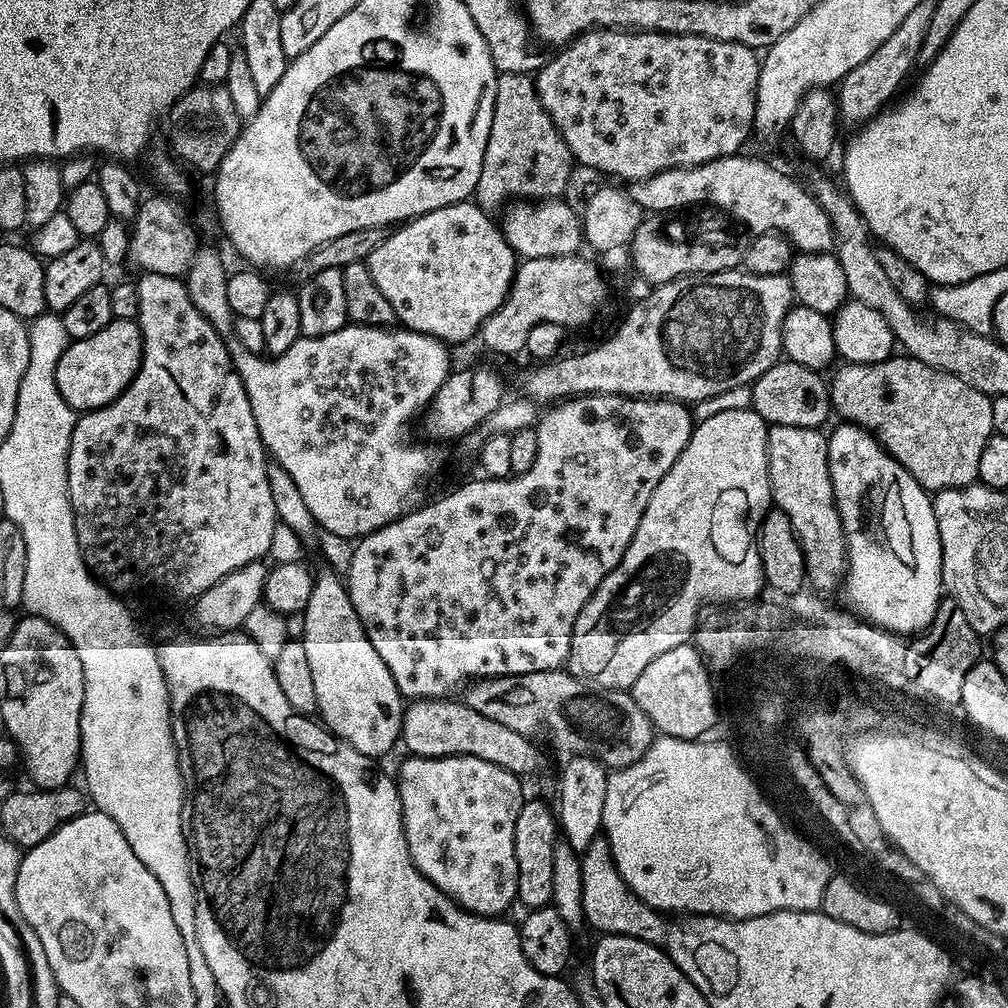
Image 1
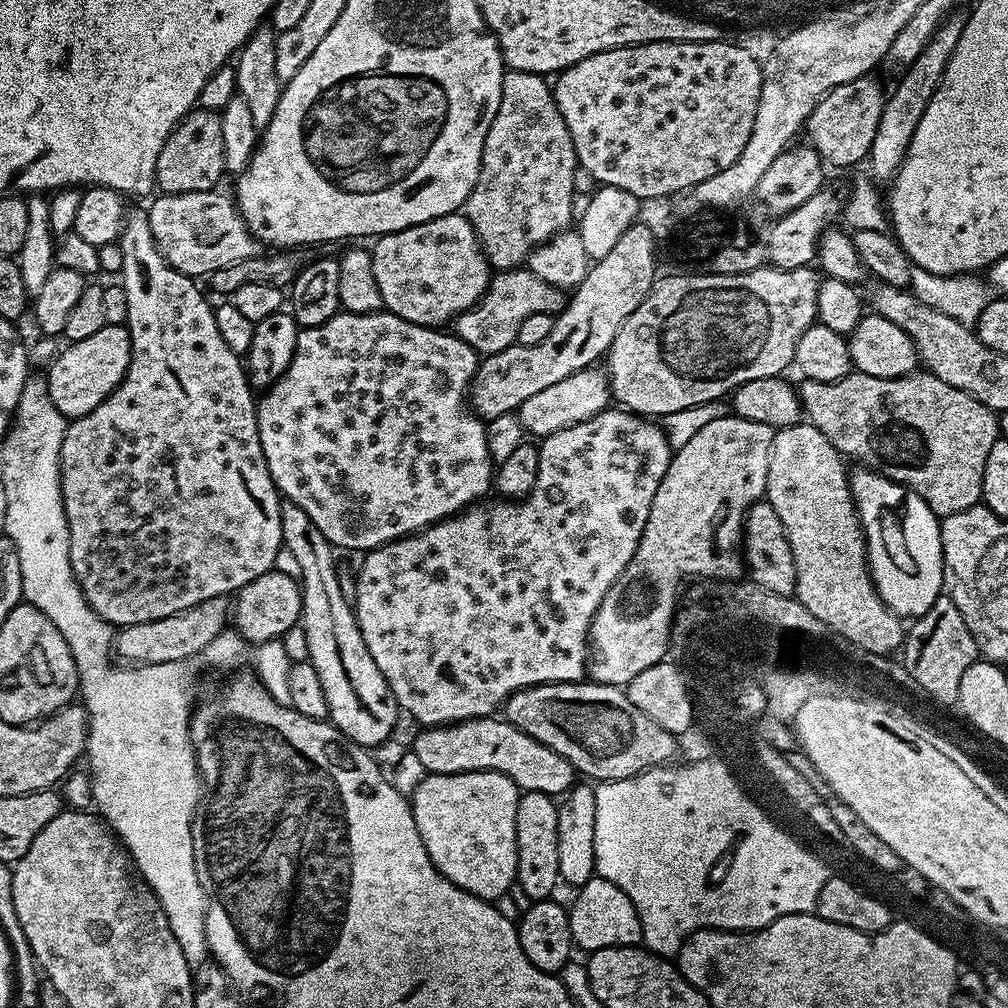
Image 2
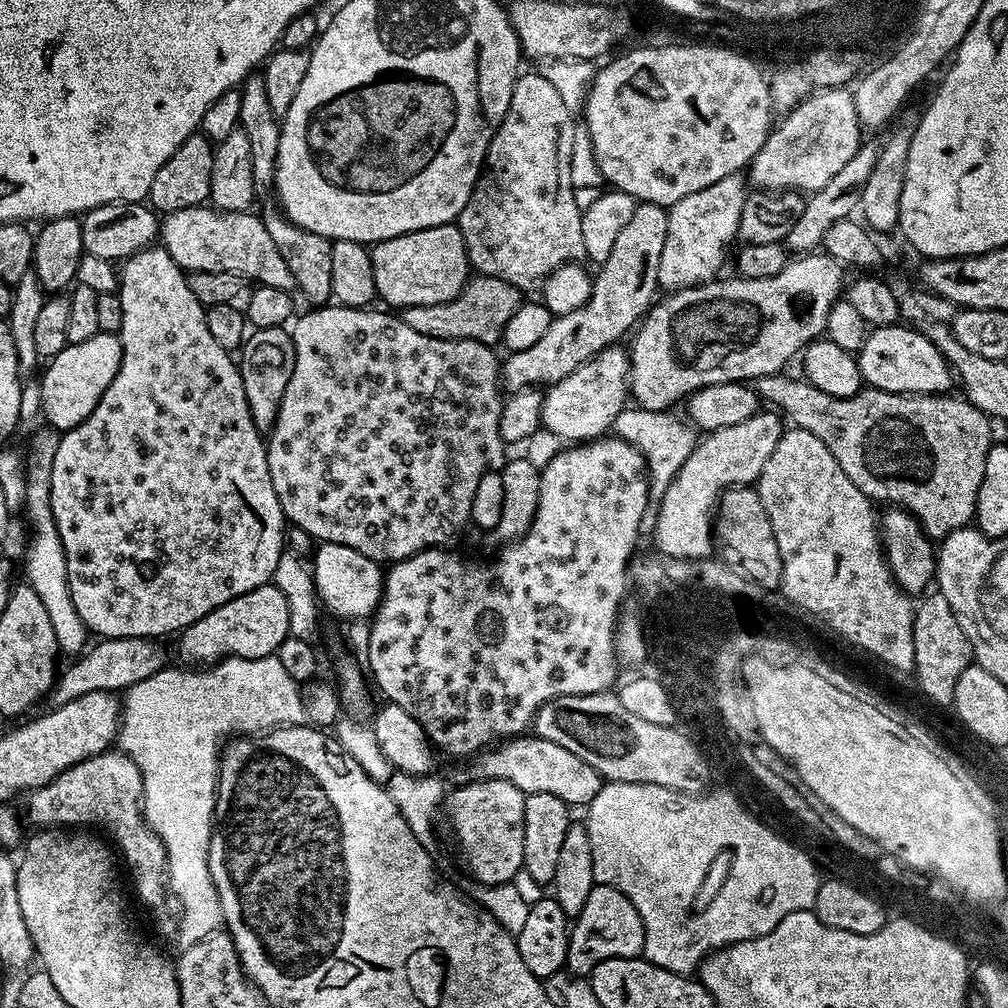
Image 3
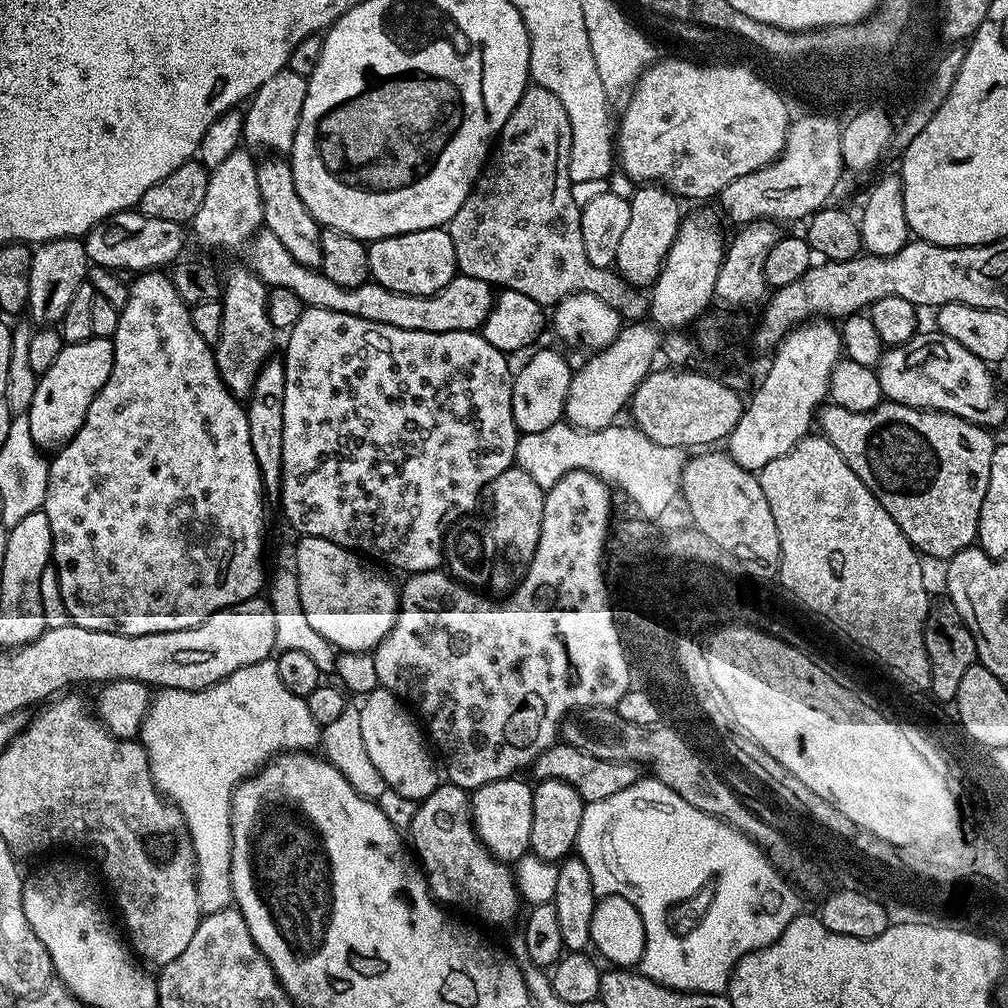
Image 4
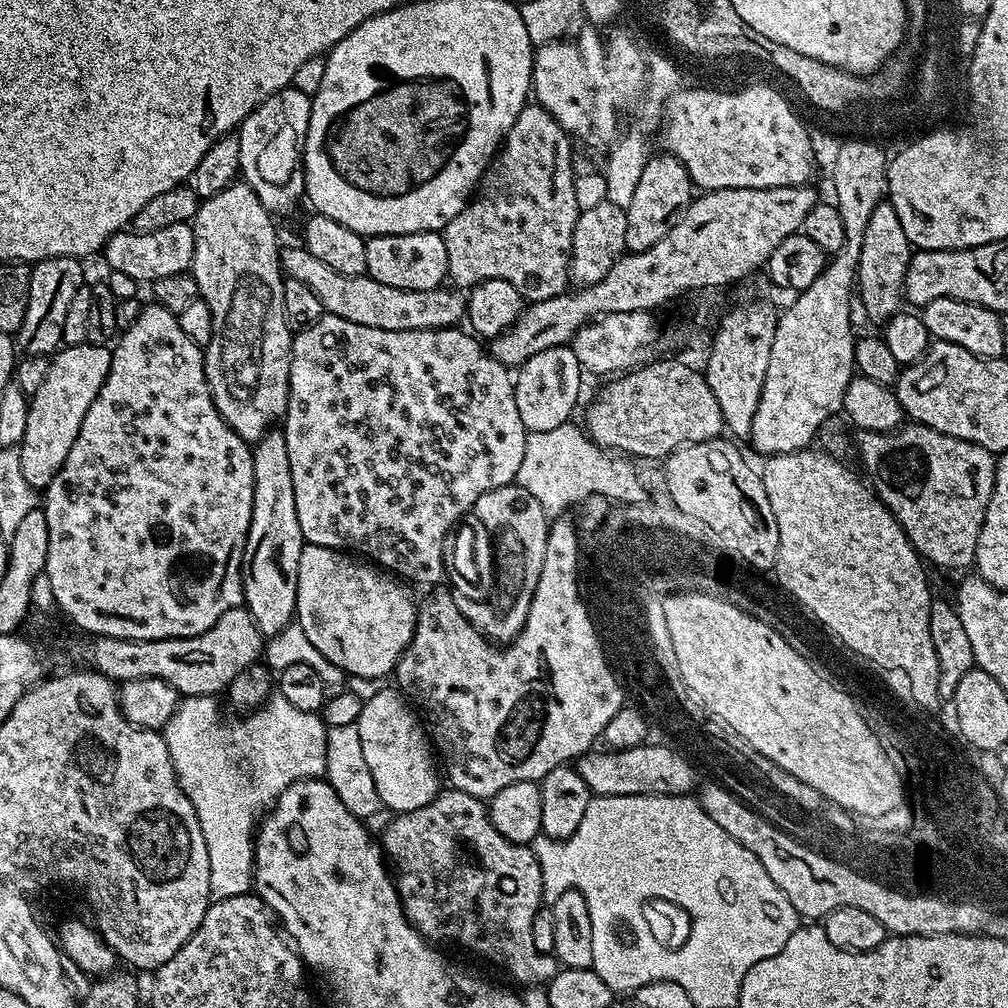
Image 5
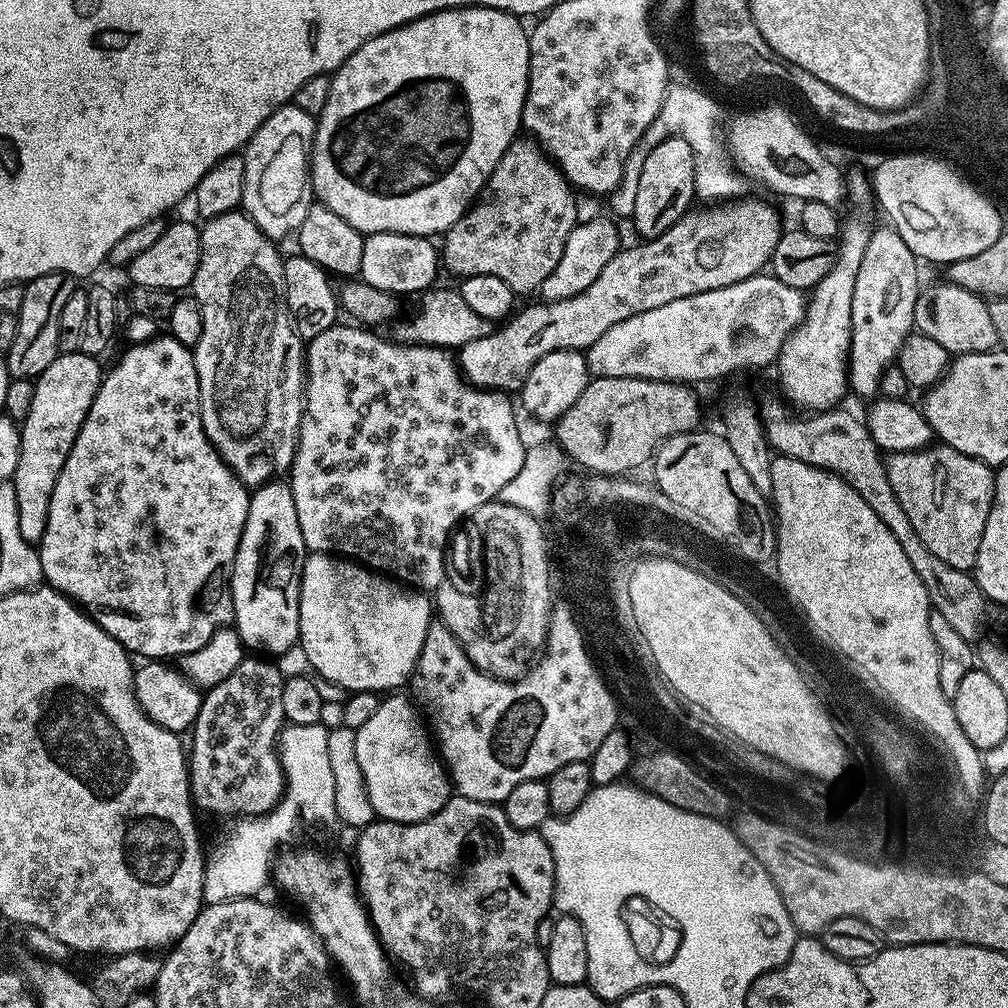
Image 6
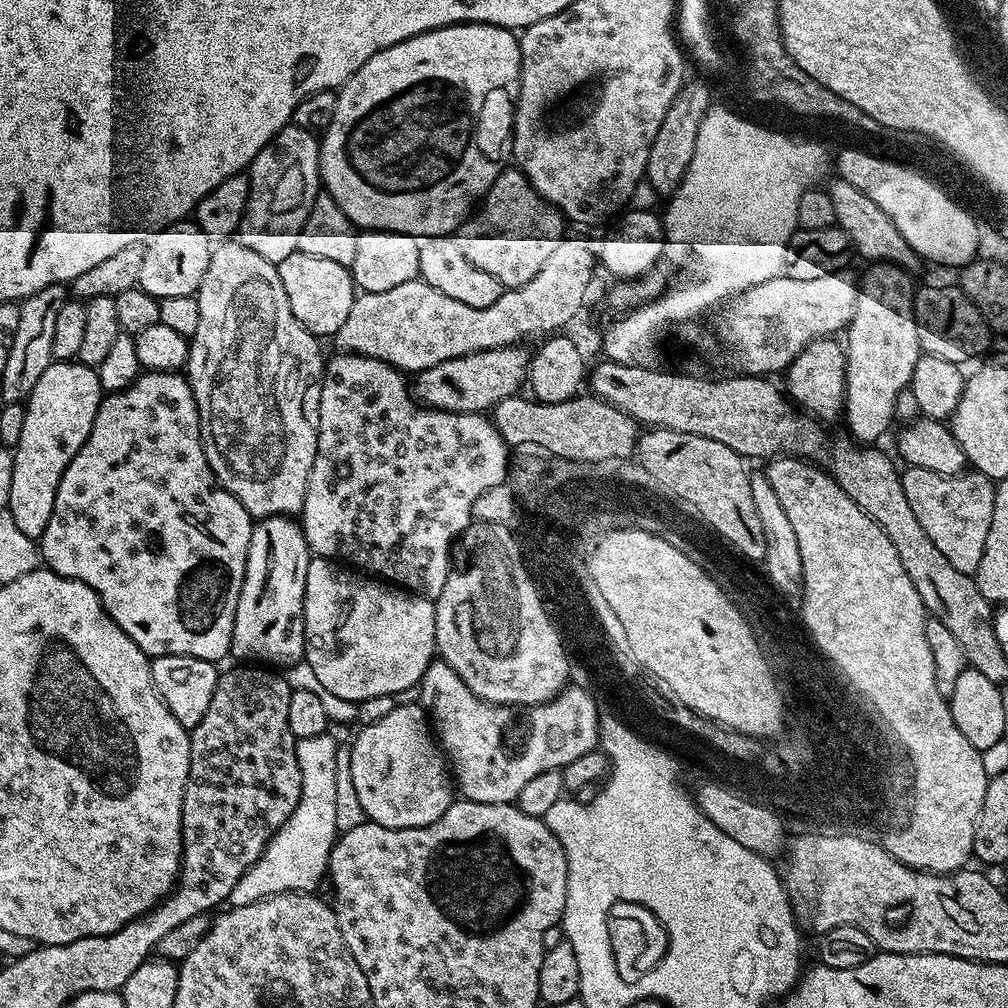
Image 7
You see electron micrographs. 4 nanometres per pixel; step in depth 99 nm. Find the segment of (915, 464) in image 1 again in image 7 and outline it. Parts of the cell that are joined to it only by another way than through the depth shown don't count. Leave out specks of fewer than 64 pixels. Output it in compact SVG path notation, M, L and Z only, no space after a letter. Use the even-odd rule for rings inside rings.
M905 467L900 472L902 490L906 490L906 502L918 518L918 526L934 541L954 570L975 577L982 562L982 550L986 550L986 534L990 534L990 522L994 518L996 484L975 470L965 470L959 476L934 474L934 470Z

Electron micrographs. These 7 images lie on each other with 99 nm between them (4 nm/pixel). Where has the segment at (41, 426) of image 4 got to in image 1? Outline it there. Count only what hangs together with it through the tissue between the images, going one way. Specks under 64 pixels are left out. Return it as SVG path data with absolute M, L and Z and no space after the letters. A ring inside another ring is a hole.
M112 319L109 324L102 326L102 330L98 330L98 334L72 340L62 358L58 358L58 394L62 394L70 407L80 414L106 406L128 389L140 368L143 353L139 323L136 320Z

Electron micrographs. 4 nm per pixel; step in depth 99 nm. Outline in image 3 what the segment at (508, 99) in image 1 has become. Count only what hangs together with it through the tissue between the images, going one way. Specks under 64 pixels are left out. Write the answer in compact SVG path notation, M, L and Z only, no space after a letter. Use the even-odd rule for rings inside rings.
M524 70L517 75L510 94L510 106L492 133L488 153L484 155L484 167L480 169L474 190L458 217L469 265L479 275L502 278L502 282L527 290L535 284L537 287L555 268L585 259L582 212L574 202L575 189L570 180L571 152L578 133L578 124L576 127L572 118L574 112L562 102L553 83L548 82L540 70Z

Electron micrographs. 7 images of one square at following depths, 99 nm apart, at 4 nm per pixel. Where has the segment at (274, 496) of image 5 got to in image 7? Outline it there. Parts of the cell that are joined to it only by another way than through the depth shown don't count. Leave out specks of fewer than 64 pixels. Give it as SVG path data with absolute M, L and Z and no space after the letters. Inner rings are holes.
M266 516L253 523L246 574L232 631L230 652L240 659L237 661L289 666L303 657L304 591L309 559L304 529L295 519Z

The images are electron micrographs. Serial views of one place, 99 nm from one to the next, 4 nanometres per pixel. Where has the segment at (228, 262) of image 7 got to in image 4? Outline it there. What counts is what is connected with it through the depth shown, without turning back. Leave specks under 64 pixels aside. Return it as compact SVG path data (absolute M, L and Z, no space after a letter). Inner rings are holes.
M238 147L222 166L209 171L206 198L202 198L202 206L198 206L198 214L190 221L190 228L196 231L202 243L212 248L243 249L261 231L264 215L262 194L258 194L258 160L251 155L255 156L247 147ZM251 267L232 268L222 276L222 330L225 334L232 332L232 340L227 335L220 336L214 345L216 365L224 385L237 398L252 395L252 387L258 374L264 369L273 355L272 347L276 344L278 329L268 317L269 289L252 271Z

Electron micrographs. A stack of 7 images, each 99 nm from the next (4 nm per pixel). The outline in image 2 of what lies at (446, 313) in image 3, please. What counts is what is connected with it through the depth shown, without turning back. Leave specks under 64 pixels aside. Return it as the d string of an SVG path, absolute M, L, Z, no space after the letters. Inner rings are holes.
M527 267L500 270L489 279L484 297L473 307L466 309L454 321L454 334L466 342L481 357L498 354L516 343L518 326L530 318L530 314L559 313L566 303L561 289L548 284L542 278L528 271Z

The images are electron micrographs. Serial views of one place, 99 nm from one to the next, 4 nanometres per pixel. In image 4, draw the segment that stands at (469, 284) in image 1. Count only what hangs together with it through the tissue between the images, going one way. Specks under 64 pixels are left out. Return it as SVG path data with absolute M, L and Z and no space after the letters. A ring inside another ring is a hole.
M447 227L403 232L371 241L368 249L368 275L391 292L432 296L442 290L458 274L454 258L454 242Z

